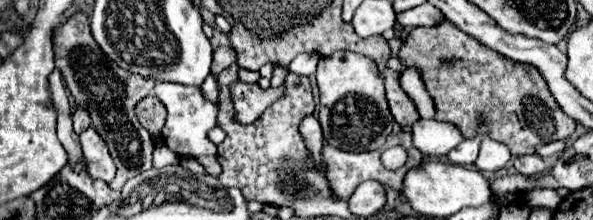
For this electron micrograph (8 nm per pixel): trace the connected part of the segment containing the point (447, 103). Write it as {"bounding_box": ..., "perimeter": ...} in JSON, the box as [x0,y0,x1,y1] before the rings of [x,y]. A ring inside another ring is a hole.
{"bounding_box":[400,19,576,157],"perimeter":[[[446,19],[434,27],[412,29],[400,49],[400,59],[408,67],[422,71],[424,85],[436,105],[436,119],[456,125],[466,139],[474,137],[476,115],[484,115],[490,121],[490,137],[504,143],[514,157],[532,155],[536,147],[566,139],[576,129],[574,119],[564,115],[562,107],[550,95],[538,69],[512,63],[452,27]]]}

